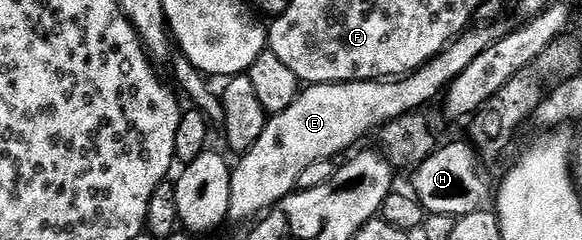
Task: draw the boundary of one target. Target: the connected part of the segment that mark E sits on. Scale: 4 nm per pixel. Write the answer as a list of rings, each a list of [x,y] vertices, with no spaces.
[[[498,20],[492,24],[477,24],[459,35],[452,44],[439,56],[435,56],[427,64],[423,64],[414,74],[407,74],[403,78],[391,78],[388,80],[374,80],[371,82],[328,82],[319,84],[318,82],[306,85],[301,93],[297,95],[294,102],[283,112],[272,115],[266,121],[263,128],[263,136],[251,144],[251,148],[246,154],[240,155],[232,167],[231,176],[231,204],[229,205],[229,218],[232,221],[245,222],[248,218],[256,219],[273,209],[278,202],[281,202],[288,194],[292,194],[297,189],[299,172],[303,172],[311,164],[316,162],[328,162],[336,159],[336,154],[341,154],[344,150],[352,151],[360,138],[365,137],[373,130],[383,127],[388,122],[393,122],[396,118],[401,118],[404,114],[414,114],[420,111],[421,106],[428,104],[432,98],[440,99],[443,91],[448,88],[471,64],[471,60],[476,60],[491,44],[503,40],[503,36],[511,33],[511,26],[505,20]]]

